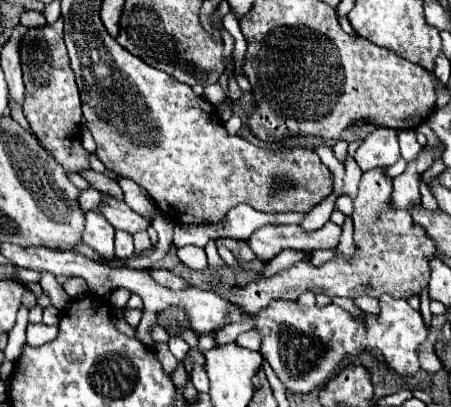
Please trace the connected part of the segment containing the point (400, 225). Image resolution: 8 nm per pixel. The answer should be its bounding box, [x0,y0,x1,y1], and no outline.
[215,167,435,313]

